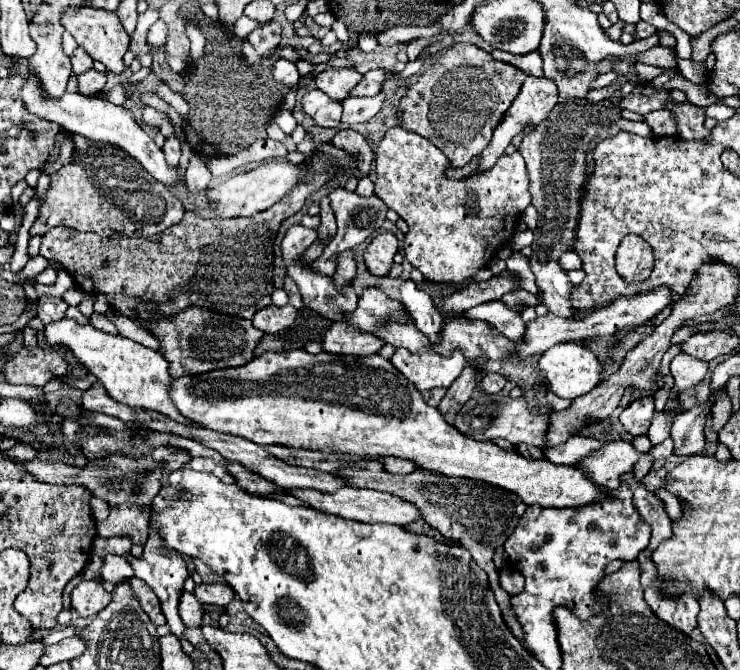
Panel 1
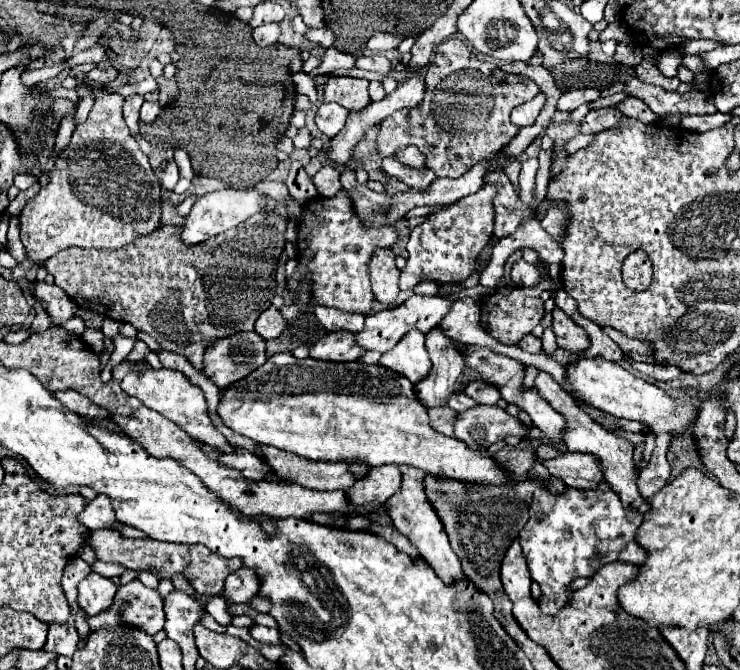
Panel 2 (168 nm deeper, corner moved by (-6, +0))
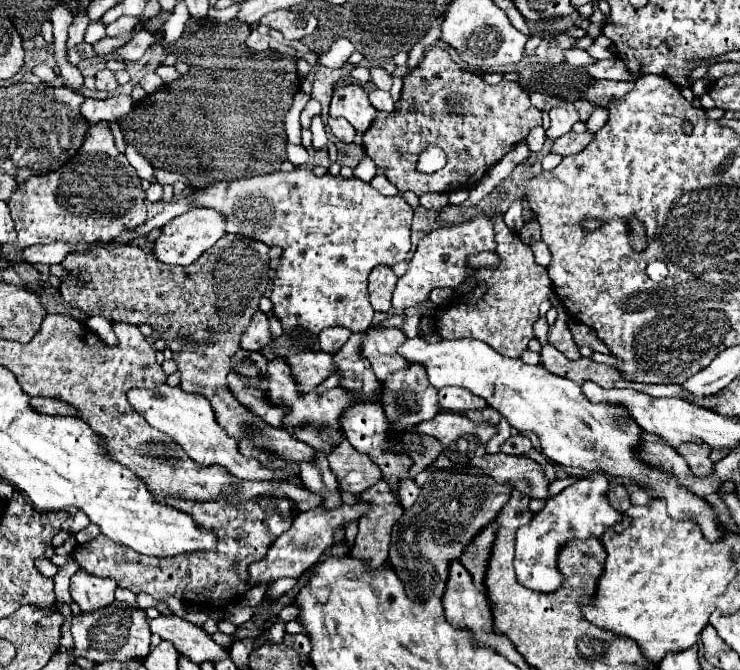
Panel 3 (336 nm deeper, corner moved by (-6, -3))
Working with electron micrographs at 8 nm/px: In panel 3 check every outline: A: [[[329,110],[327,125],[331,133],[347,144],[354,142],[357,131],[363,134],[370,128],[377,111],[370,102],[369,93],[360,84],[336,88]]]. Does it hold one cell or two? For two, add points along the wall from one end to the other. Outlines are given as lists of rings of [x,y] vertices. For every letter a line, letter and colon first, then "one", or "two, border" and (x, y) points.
A: two, border (330, 117), (341, 116), (356, 131)

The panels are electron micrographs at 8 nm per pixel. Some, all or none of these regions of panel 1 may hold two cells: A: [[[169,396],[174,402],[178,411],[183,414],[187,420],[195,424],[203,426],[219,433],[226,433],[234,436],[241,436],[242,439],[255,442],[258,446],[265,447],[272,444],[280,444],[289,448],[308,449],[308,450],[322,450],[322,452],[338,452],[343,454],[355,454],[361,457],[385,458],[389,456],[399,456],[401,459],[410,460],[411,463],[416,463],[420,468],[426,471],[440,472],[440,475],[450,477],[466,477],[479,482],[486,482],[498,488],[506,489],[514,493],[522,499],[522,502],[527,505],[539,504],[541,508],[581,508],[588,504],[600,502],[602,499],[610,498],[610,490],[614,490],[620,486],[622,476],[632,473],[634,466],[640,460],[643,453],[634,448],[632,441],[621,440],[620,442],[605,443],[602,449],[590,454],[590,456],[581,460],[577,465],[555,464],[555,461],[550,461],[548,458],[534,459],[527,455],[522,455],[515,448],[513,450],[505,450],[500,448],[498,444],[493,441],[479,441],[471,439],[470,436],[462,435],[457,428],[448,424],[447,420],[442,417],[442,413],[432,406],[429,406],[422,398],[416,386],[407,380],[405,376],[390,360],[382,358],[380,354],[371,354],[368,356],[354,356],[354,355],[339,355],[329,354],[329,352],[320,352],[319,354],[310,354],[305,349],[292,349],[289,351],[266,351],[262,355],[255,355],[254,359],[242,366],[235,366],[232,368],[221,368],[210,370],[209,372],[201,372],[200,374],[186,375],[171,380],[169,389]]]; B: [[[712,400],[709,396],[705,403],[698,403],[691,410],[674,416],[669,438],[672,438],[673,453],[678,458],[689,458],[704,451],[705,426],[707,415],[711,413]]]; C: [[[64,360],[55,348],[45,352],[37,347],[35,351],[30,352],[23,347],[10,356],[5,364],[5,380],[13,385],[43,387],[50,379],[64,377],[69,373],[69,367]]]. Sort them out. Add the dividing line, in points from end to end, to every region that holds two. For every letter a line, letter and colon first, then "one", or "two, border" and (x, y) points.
A: two, border (577, 464), (596, 483), (609, 490)
B: one
C: one

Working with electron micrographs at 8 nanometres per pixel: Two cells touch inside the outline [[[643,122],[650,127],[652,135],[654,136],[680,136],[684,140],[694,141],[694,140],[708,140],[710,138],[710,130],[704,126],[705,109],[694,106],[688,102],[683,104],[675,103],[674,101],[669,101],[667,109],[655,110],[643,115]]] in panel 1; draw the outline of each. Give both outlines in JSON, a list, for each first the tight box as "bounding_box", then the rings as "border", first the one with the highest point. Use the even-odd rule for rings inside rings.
[{"bounding_box":[667,101,710,140],"border":[[[669,101],[667,110],[671,110],[678,120],[678,136],[684,140],[708,140],[710,138],[710,130],[704,126],[705,109],[694,106],[688,102],[683,104]]]},{"bounding_box":[643,110,678,136],"border":[[[655,110],[643,116],[643,122],[650,127],[652,135],[676,136],[678,134],[678,120],[671,110]]]}]

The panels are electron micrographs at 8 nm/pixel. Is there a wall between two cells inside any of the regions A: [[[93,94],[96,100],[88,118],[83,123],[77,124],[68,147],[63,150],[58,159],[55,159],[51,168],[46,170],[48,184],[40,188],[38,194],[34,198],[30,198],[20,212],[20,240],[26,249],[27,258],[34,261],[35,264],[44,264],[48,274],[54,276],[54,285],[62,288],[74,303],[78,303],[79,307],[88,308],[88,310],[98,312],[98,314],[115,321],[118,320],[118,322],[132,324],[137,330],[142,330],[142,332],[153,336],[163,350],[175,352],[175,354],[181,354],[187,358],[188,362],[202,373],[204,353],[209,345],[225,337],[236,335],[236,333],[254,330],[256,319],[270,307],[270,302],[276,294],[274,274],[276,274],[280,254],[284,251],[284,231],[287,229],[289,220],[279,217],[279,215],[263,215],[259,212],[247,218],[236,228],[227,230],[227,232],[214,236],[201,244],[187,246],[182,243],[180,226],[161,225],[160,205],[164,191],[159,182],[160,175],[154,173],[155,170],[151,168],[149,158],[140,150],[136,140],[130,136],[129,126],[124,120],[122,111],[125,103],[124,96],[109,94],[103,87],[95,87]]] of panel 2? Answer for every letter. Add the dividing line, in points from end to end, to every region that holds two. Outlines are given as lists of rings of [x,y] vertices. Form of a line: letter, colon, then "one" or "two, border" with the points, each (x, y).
A: two, border (160, 225), (114, 250), (70, 246), (60, 249), (43, 263)

